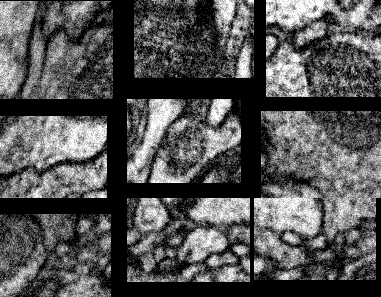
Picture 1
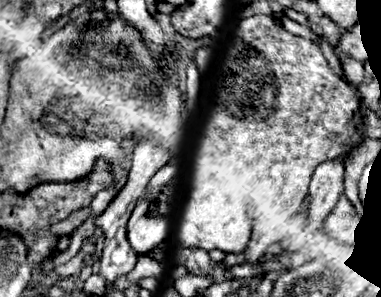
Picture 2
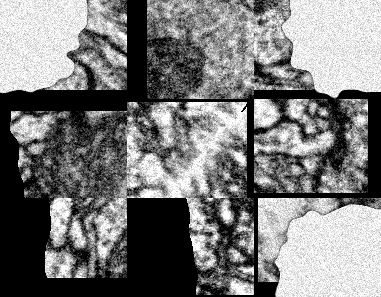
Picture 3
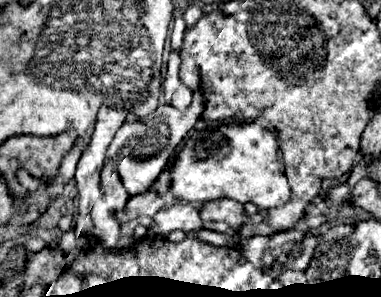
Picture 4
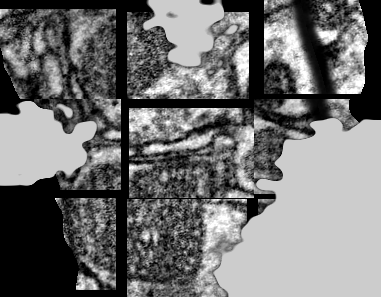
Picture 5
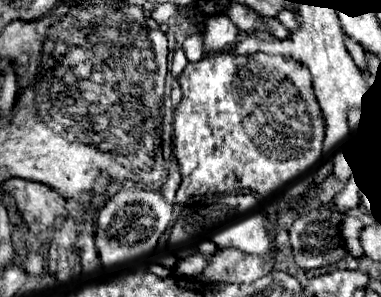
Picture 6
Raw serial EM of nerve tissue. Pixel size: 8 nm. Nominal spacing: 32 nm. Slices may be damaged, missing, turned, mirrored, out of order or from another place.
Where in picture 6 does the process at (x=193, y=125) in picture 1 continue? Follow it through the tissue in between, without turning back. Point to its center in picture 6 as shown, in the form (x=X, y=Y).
(x=127, y=237)

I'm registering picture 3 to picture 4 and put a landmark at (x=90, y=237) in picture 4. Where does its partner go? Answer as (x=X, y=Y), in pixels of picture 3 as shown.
(x=328, y=160)

